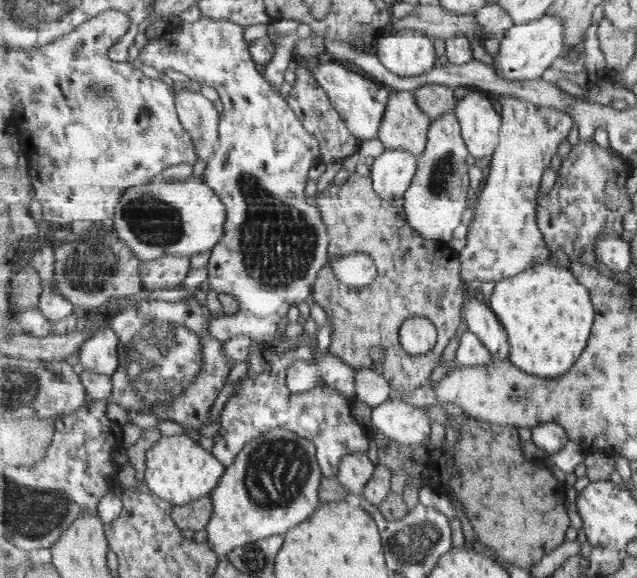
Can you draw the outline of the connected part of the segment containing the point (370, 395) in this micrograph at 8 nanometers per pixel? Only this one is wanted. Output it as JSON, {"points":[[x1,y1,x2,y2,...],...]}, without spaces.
{"points":[[375,367,357,369,356,387,356,399,371,408,376,408,392,398,390,380]]}

